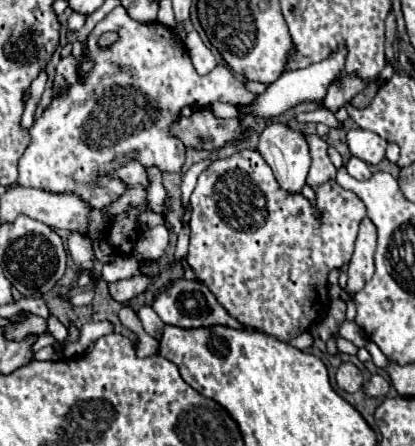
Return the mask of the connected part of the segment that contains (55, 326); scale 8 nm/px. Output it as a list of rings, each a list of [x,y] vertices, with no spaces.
[[[53,315],[48,316],[48,331],[59,343],[63,343],[67,337],[67,327]]]

